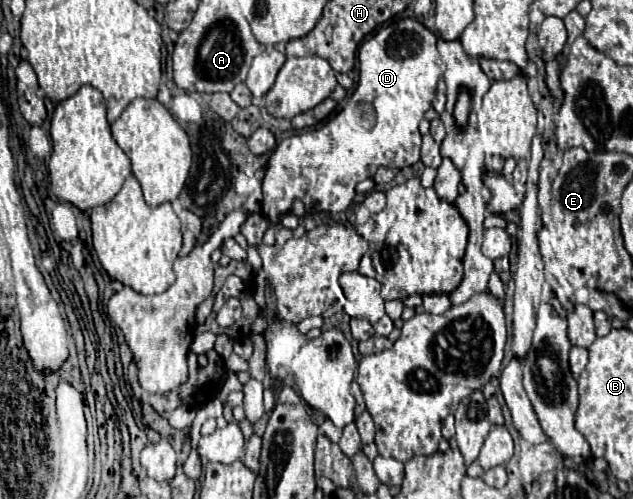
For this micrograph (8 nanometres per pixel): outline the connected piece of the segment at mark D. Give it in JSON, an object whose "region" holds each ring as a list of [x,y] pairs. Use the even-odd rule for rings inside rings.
{"region":[[[403,18],[393,26],[383,26],[371,34],[359,48],[359,84],[347,104],[323,126],[293,134],[277,144],[267,160],[267,172],[263,178],[263,214],[283,216],[293,210],[293,202],[301,200],[309,214],[317,212],[343,212],[355,198],[357,182],[373,178],[379,166],[407,168],[419,162],[421,134],[419,120],[431,108],[437,82],[441,76],[437,38],[415,18]]]}

